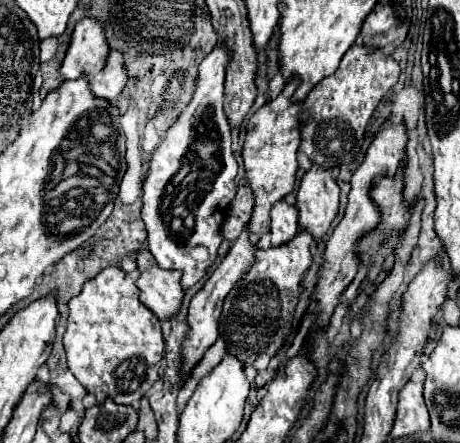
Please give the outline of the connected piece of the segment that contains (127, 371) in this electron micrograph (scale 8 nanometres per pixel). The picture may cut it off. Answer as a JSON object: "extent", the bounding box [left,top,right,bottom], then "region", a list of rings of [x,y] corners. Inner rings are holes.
{"extent":[64,267,164,405],"region":[[[106,267],[94,279],[86,281],[82,293],[72,297],[68,303],[70,317],[64,333],[68,367],[74,377],[88,389],[88,393],[96,395],[100,403],[110,397],[116,403],[130,405],[132,401],[142,399],[146,391],[156,383],[156,379],[160,379],[160,367],[164,359],[164,337],[158,317],[154,317],[154,313],[150,313],[150,309],[146,309],[138,299],[138,277],[138,271],[126,273],[120,267]]]}

